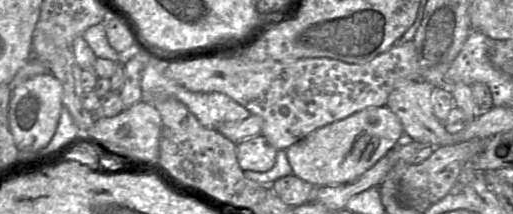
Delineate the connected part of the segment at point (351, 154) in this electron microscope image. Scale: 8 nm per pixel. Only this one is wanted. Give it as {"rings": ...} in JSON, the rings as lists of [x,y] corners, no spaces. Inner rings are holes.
{"rings":[[[368,107],[323,126],[285,149],[295,176],[317,187],[351,182],[403,140],[403,126],[388,107]]]}

